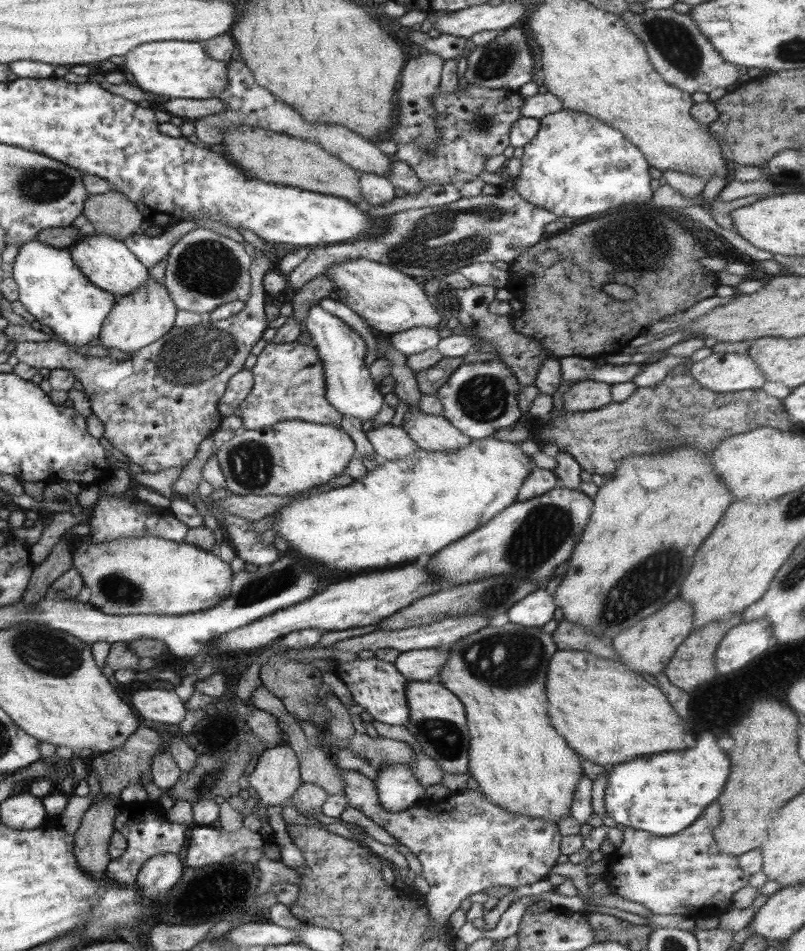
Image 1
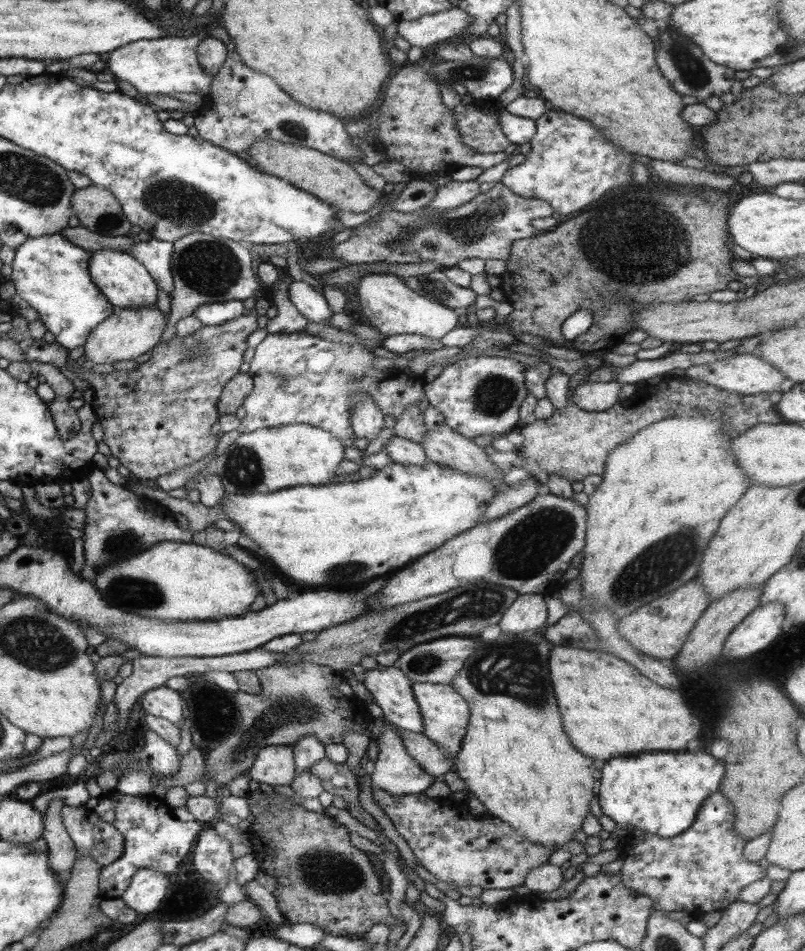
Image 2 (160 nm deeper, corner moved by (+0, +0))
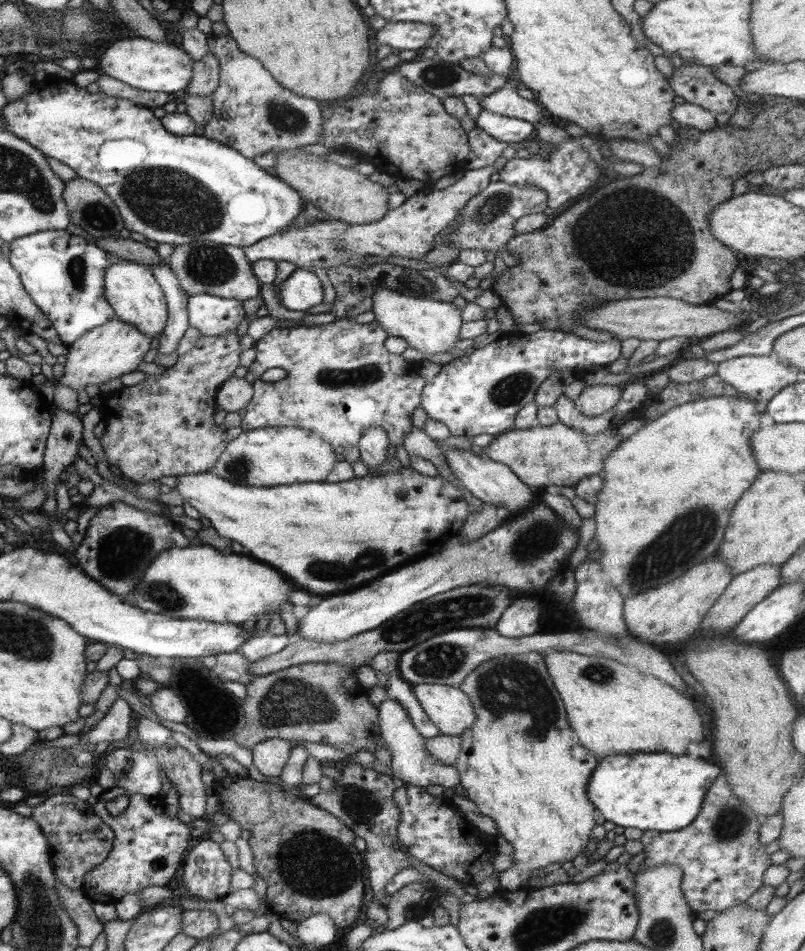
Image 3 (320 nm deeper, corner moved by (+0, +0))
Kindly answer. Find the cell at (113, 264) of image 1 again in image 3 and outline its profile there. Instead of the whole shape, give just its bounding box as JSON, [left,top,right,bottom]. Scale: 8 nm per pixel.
[105,259,168,339]

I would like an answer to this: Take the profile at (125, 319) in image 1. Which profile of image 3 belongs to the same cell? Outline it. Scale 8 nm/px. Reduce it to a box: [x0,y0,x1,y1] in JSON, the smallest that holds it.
[58,318,152,392]

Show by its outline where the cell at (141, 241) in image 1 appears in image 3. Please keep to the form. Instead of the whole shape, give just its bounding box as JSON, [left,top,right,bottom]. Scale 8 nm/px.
[149,243,189,354]

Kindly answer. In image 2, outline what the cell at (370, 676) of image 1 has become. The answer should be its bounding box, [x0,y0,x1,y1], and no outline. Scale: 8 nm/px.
[362,666,422,733]

